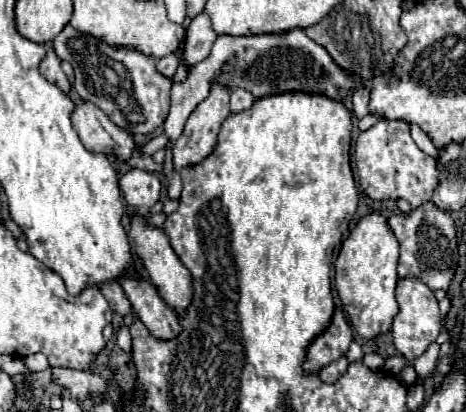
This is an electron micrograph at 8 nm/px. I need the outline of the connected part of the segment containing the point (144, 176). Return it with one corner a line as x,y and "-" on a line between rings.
131,168
127,174
119,176
119,190
123,196
125,212
129,218
133,218
135,214
149,214
149,208
159,200
161,184
155,174

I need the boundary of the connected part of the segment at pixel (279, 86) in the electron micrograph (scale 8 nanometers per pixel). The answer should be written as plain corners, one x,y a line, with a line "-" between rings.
293,28
281,34
255,34
255,36
219,36
211,56
197,66
187,70
183,82
173,82
171,86
171,110
163,122
163,134
175,142
185,128
191,112
209,96
211,84
221,84
227,90
245,88
255,96
255,100
285,92
305,92
321,94
337,102
345,102
353,90
361,88
361,78
347,72
333,62
329,52
307,38
301,28

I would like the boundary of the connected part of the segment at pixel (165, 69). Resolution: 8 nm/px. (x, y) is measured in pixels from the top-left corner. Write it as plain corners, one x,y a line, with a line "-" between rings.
173,54
167,56
167,58
159,58
159,60
157,60
157,72
161,72
161,74
167,76
167,78
173,78
177,66
179,66
179,60
177,60

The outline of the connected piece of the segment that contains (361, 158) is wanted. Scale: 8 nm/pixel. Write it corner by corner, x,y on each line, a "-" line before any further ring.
379,120
369,130
361,132
355,144
355,162
359,182
371,200
407,200
413,208
419,208
433,200
433,192
439,186
439,170
433,158
425,156
413,142
407,122

